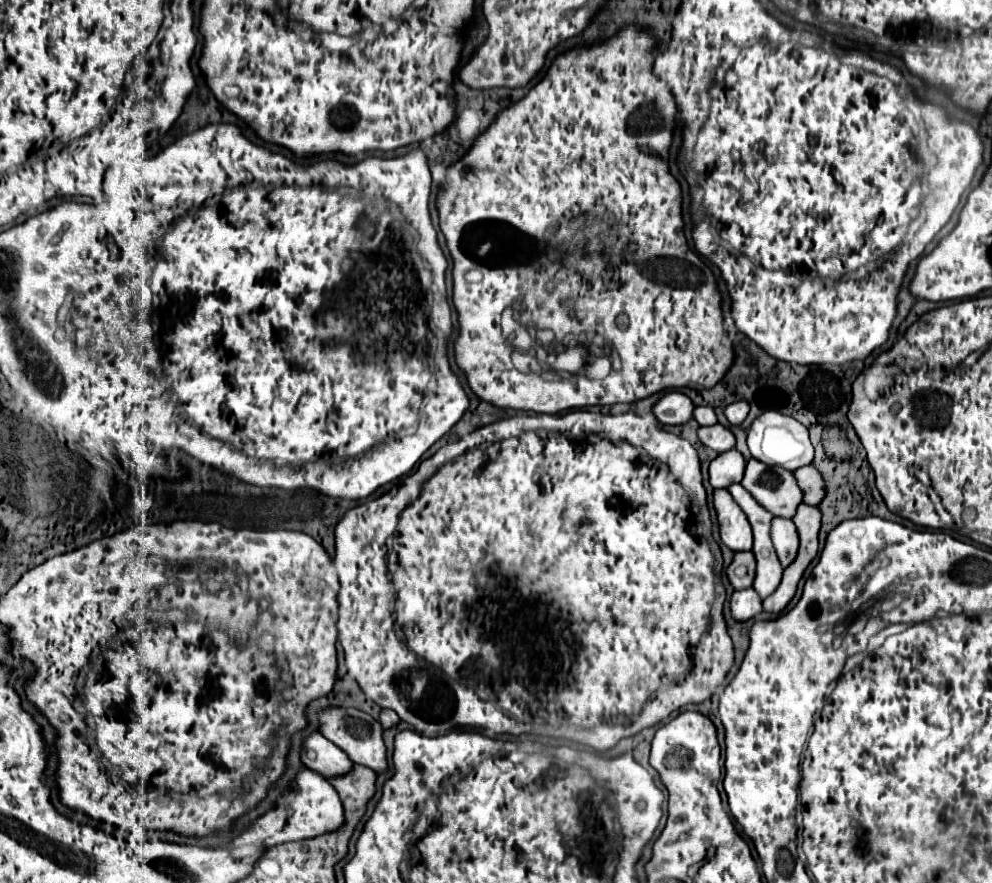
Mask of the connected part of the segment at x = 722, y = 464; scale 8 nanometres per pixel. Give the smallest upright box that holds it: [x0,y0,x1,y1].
[709,450,745,488]

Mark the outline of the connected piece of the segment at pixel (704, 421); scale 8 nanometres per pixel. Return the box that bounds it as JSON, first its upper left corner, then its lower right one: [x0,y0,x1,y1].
[693,406,717,426]

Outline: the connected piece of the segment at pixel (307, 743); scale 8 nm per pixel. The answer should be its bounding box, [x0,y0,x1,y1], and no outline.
[301,732,353,778]

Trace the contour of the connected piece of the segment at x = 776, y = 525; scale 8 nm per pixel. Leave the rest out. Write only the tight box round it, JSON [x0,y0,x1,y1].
[771,518,799,568]

